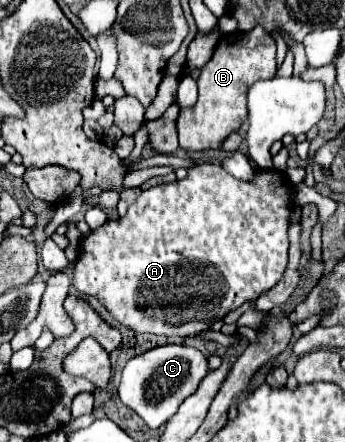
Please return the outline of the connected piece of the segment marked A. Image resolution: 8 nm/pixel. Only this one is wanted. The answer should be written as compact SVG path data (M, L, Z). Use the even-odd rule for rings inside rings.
M196 163L180 181L144 191L128 213L82 239L74 287L96 295L106 309L138 333L194 337L246 301L270 291L286 271L288 227L296 187L278 169L256 169L252 181L232 177L220 163Z

